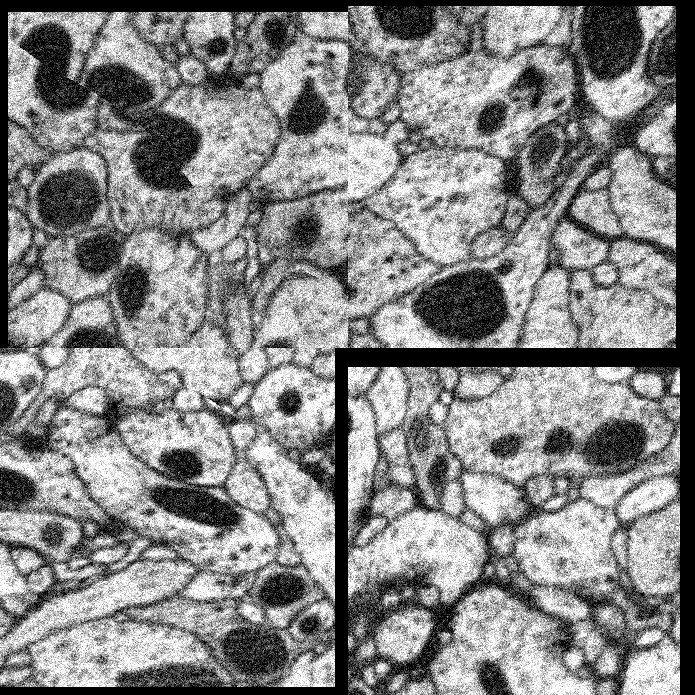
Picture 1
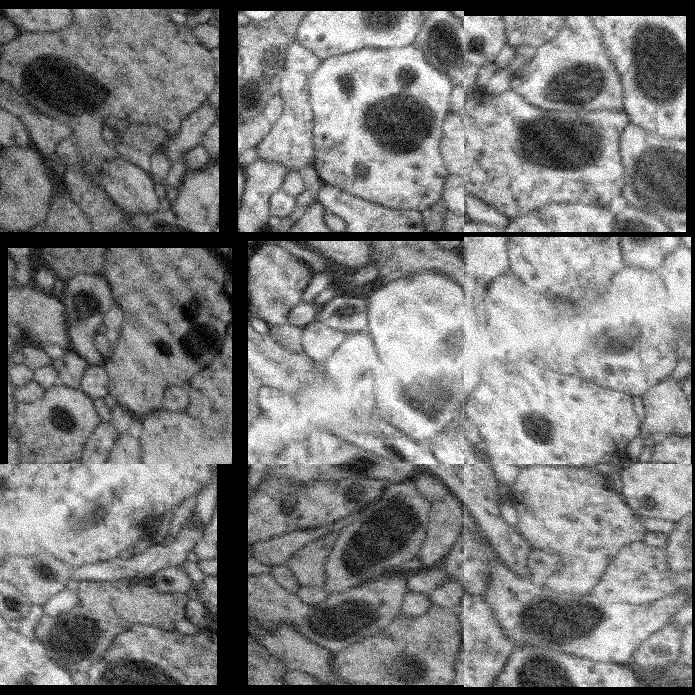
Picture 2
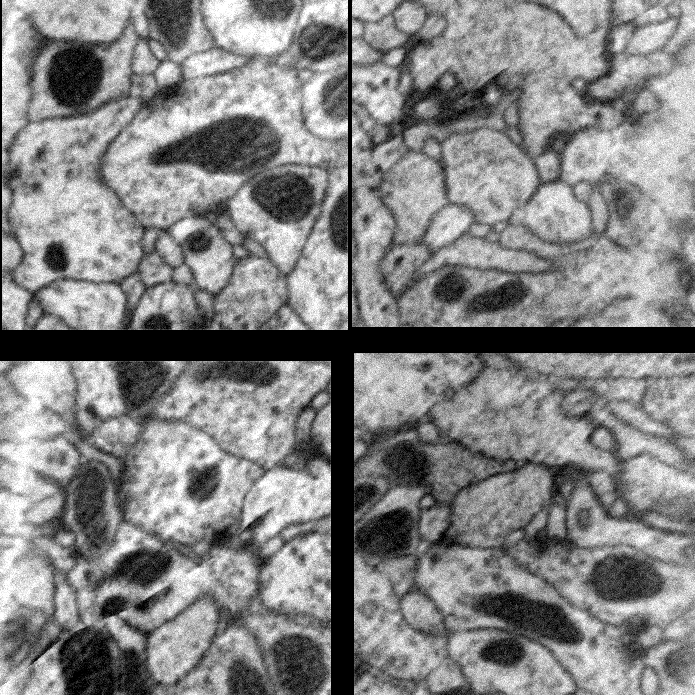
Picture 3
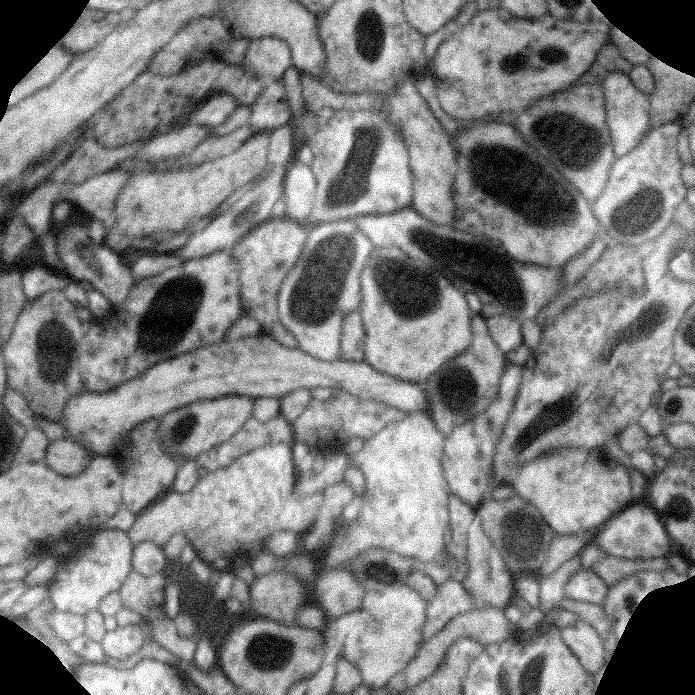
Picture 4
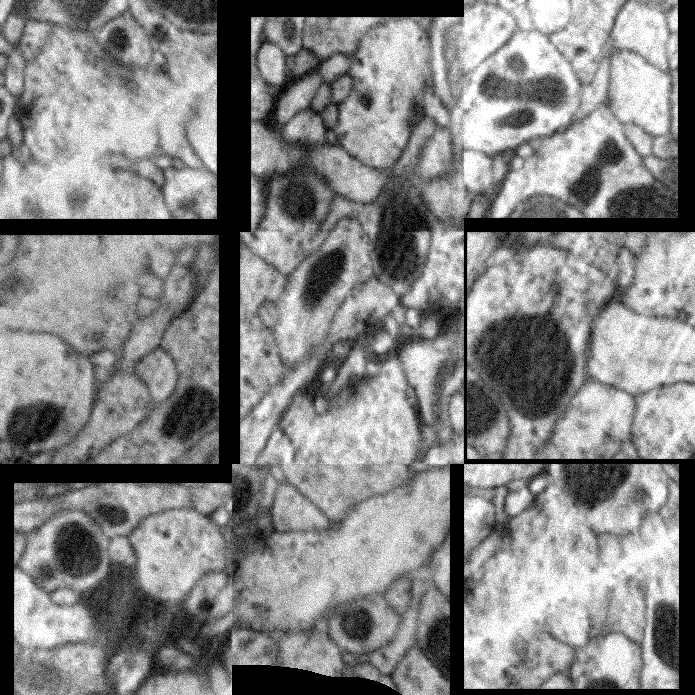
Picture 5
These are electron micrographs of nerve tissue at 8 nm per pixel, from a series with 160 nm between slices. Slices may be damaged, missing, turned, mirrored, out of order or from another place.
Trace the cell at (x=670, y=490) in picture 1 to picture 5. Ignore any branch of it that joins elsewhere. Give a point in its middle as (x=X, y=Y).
(x=34, y=621)

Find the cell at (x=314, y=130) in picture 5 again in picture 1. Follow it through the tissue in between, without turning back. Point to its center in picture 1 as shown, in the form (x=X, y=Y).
(x=580, y=250)

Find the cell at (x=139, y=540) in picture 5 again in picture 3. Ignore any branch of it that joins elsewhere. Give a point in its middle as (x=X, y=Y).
(x=382, y=33)

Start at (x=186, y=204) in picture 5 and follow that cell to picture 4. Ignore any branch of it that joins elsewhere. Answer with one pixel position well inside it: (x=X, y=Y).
(x=505, y=331)

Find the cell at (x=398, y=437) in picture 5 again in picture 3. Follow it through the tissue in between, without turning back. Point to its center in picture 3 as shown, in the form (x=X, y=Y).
(x=646, y=482)

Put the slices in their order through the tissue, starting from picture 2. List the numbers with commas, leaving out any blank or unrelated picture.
2, 1, 3, 4, 5

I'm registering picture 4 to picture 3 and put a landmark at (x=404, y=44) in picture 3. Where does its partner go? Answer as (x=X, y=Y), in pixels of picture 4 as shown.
(x=157, y=586)

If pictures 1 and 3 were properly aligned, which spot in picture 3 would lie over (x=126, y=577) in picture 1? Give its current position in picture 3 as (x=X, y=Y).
(x=515, y=510)

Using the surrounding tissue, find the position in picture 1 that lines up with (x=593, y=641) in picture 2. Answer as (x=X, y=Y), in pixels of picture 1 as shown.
(x=424, y=328)

